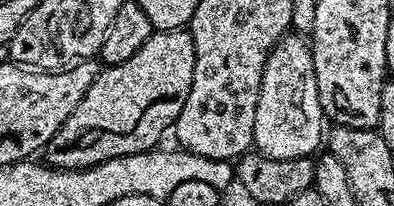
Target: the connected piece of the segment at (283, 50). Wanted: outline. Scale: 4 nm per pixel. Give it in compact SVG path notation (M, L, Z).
M302 35L282 36L263 67L257 118L253 122L254 147L269 158L311 156L324 139L323 124L325 117L317 94L311 45Z

